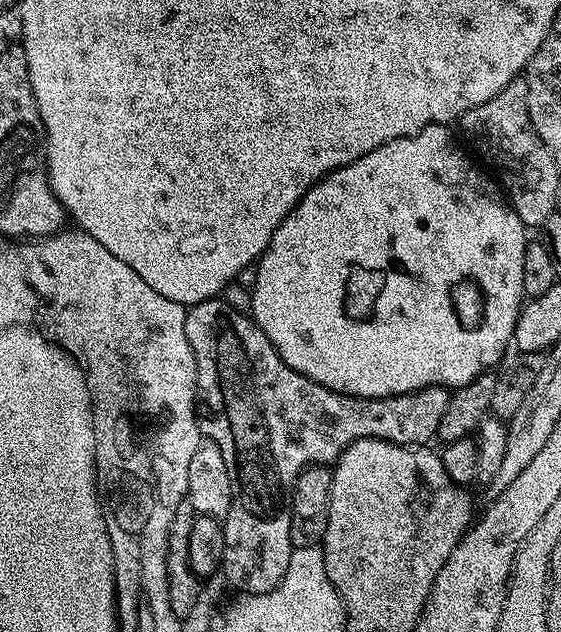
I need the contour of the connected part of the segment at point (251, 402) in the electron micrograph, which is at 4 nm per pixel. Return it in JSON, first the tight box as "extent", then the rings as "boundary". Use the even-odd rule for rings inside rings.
{"extent":[184,298,452,592],"boundary":[[[215,298],[212,300],[205,300],[204,302],[200,302],[199,304],[192,304],[186,308],[186,321],[184,322],[184,330],[188,334],[188,342],[192,346],[192,350],[194,351],[194,357],[196,358],[196,374],[198,375],[198,390],[196,393],[196,415],[198,418],[198,427],[200,429],[201,435],[208,440],[214,440],[216,442],[216,446],[220,446],[220,450],[224,450],[224,462],[228,466],[228,470],[230,471],[230,485],[232,486],[232,506],[228,510],[228,514],[224,518],[224,542],[226,545],[224,546],[224,558],[222,559],[222,567],[220,569],[221,575],[224,577],[226,575],[225,583],[229,585],[231,588],[239,588],[240,590],[249,589],[251,591],[260,592],[262,589],[270,588],[272,584],[281,576],[282,571],[286,568],[287,562],[287,543],[290,541],[290,501],[294,495],[294,483],[298,481],[298,475],[304,471],[305,468],[311,466],[330,466],[338,461],[340,458],[340,454],[343,452],[345,448],[348,446],[352,446],[352,442],[356,442],[357,440],[387,440],[388,442],[392,442],[393,444],[404,444],[407,446],[426,446],[431,442],[430,439],[435,439],[438,436],[438,428],[440,427],[440,418],[444,418],[444,410],[448,410],[448,406],[450,405],[450,397],[452,395],[451,389],[448,388],[421,388],[420,390],[416,390],[415,392],[405,392],[404,394],[400,394],[399,396],[367,396],[365,398],[361,396],[343,396],[341,392],[333,392],[332,390],[328,390],[324,386],[320,386],[316,382],[312,382],[312,378],[308,378],[304,374],[300,374],[296,370],[292,370],[289,366],[287,366],[284,361],[280,358],[280,354],[276,349],[272,346],[272,342],[267,336],[262,333],[260,330],[260,326],[253,320],[245,311],[237,312],[236,309],[233,308],[230,304],[225,304],[222,301],[222,298]]]}

